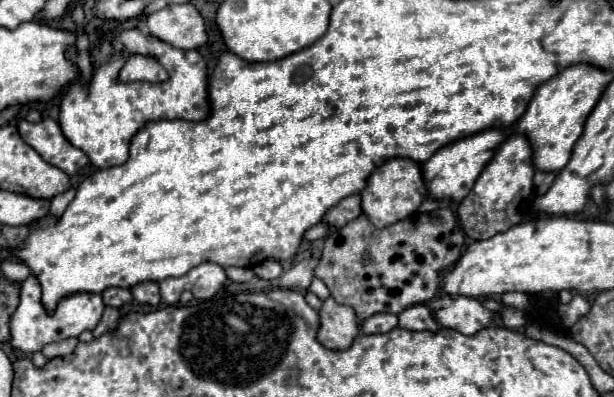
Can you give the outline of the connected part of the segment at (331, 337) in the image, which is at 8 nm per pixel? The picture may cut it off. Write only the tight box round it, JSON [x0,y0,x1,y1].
[316,297,360,349]

